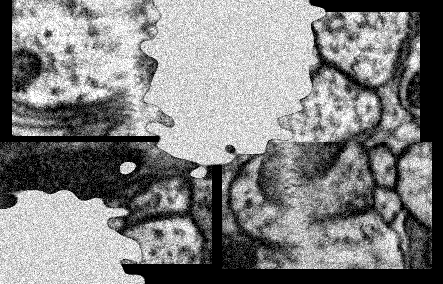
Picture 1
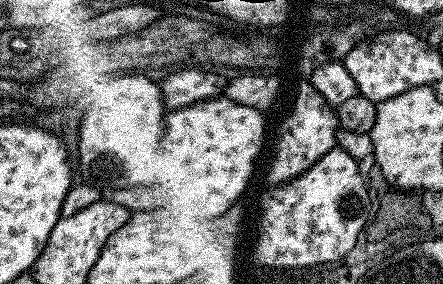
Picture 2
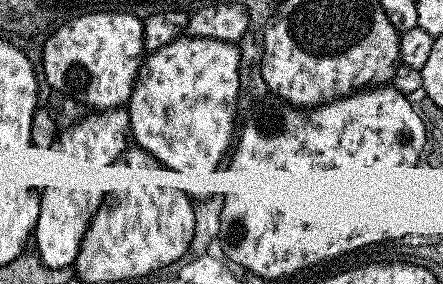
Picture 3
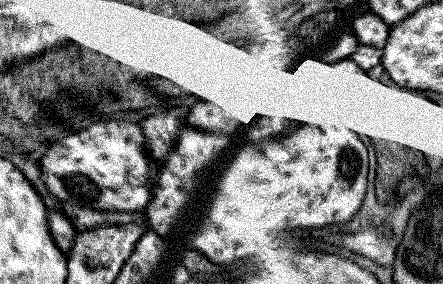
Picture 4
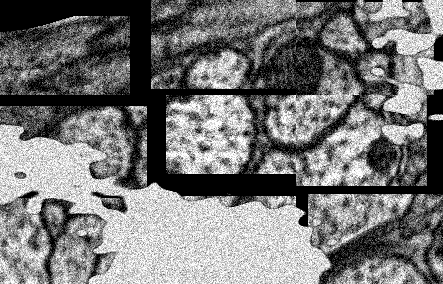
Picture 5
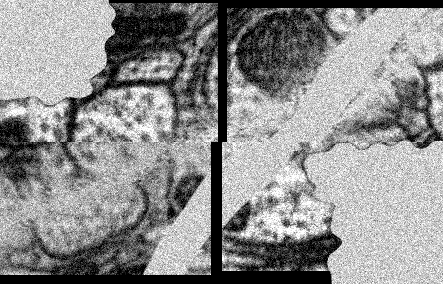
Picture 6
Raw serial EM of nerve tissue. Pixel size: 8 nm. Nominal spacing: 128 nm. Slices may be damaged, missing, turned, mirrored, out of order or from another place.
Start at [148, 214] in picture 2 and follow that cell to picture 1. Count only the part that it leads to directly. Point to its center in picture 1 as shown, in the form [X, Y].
[331, 109]

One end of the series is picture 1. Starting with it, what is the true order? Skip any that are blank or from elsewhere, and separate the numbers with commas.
1, 6, 3, 4, 5, 2

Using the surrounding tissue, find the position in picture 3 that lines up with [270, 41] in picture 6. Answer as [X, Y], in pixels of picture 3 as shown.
[326, 13]

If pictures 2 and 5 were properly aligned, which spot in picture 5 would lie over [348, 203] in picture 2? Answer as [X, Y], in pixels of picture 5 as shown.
[381, 151]

